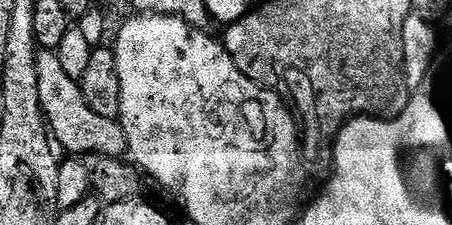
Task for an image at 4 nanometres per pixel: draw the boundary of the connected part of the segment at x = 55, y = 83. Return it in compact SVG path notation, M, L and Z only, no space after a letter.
M52 50L37 51L36 68L40 108L54 140L56 135L57 142L68 151L68 154L123 157L126 152L123 128L116 120L107 120L94 114L94 110L90 110L90 106L80 95L79 83L71 80L66 70L62 70L59 55Z

